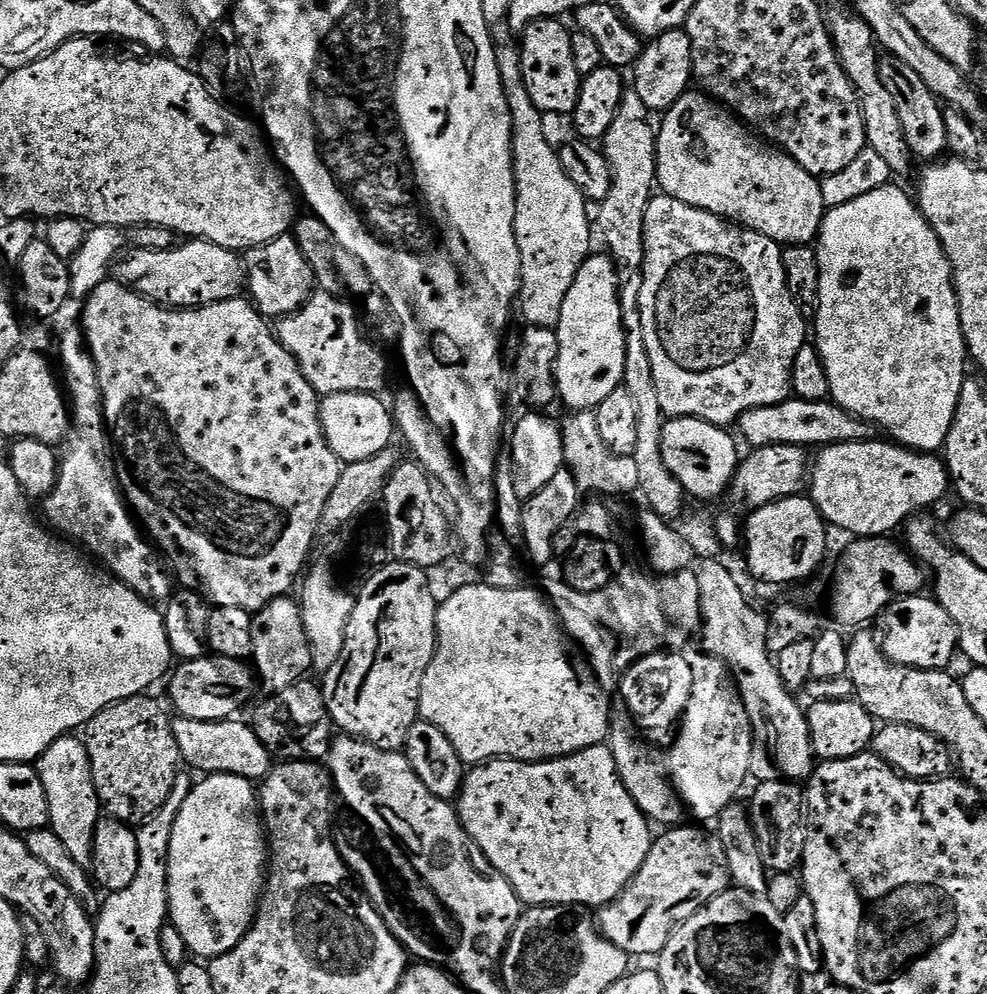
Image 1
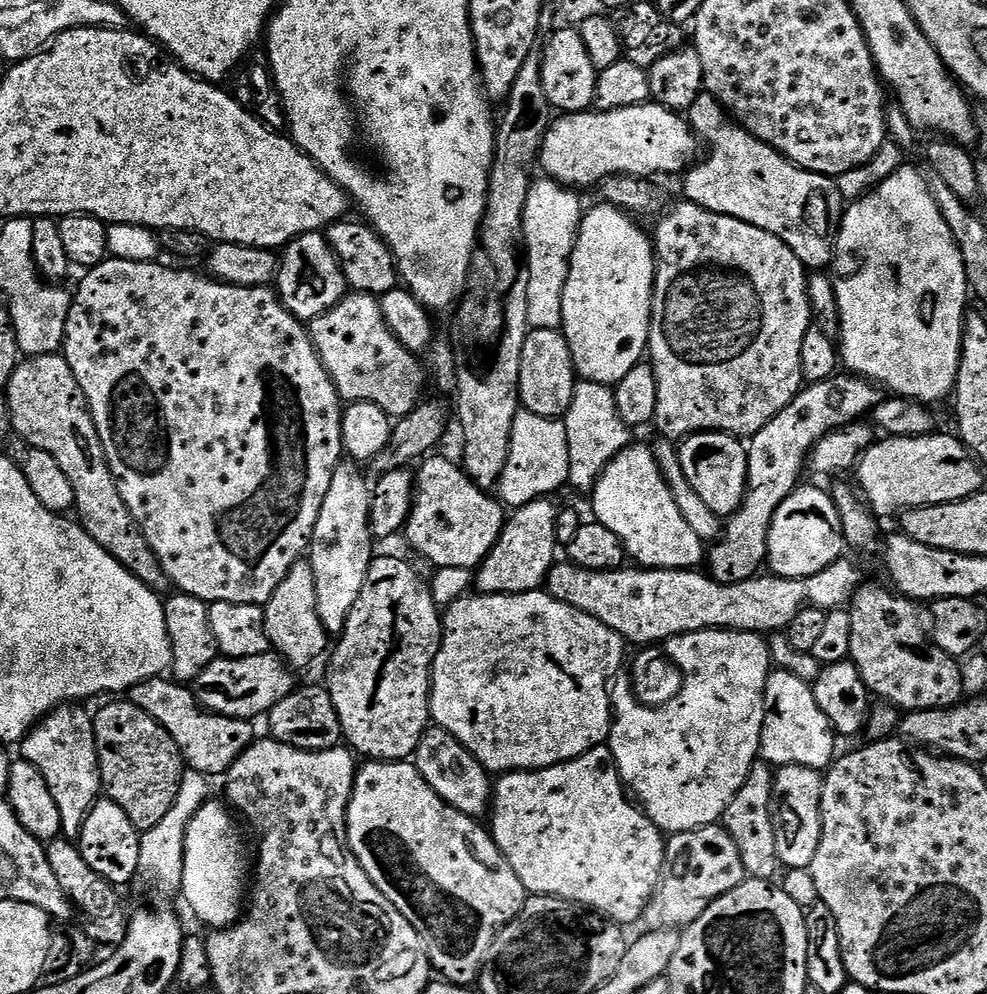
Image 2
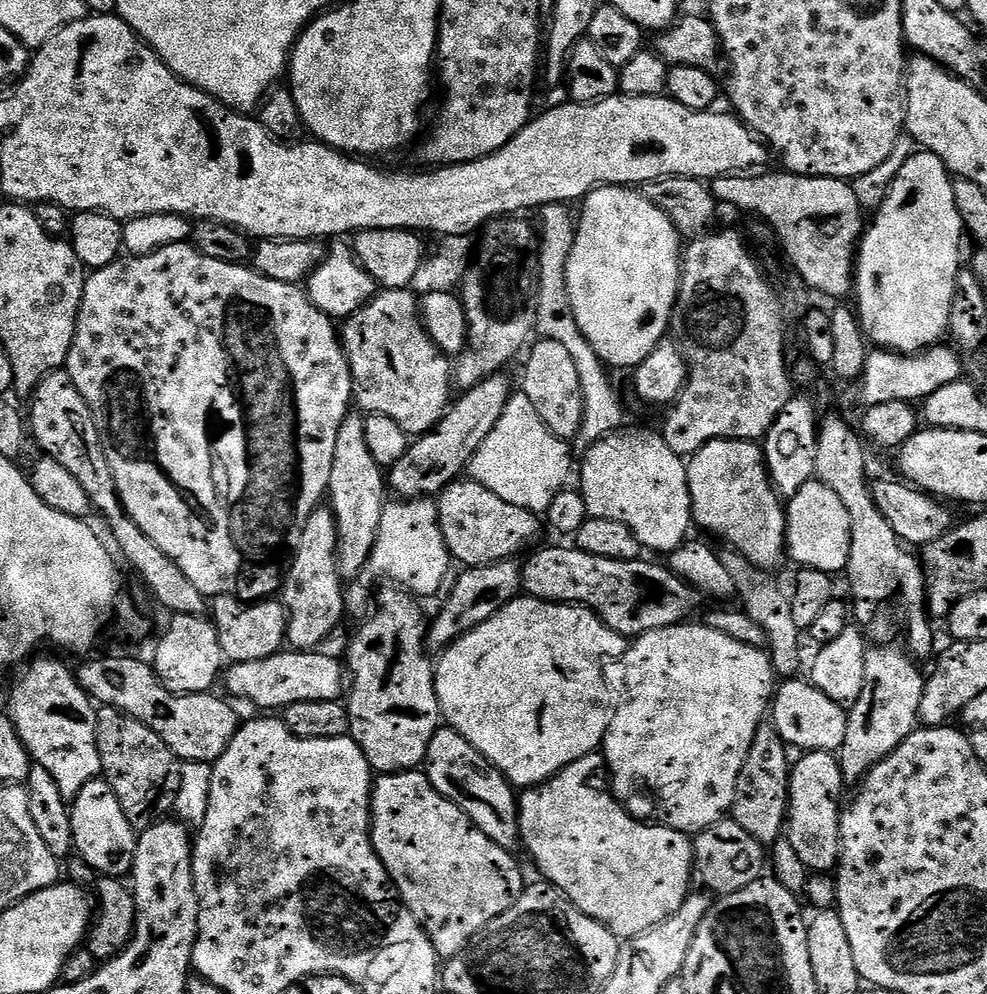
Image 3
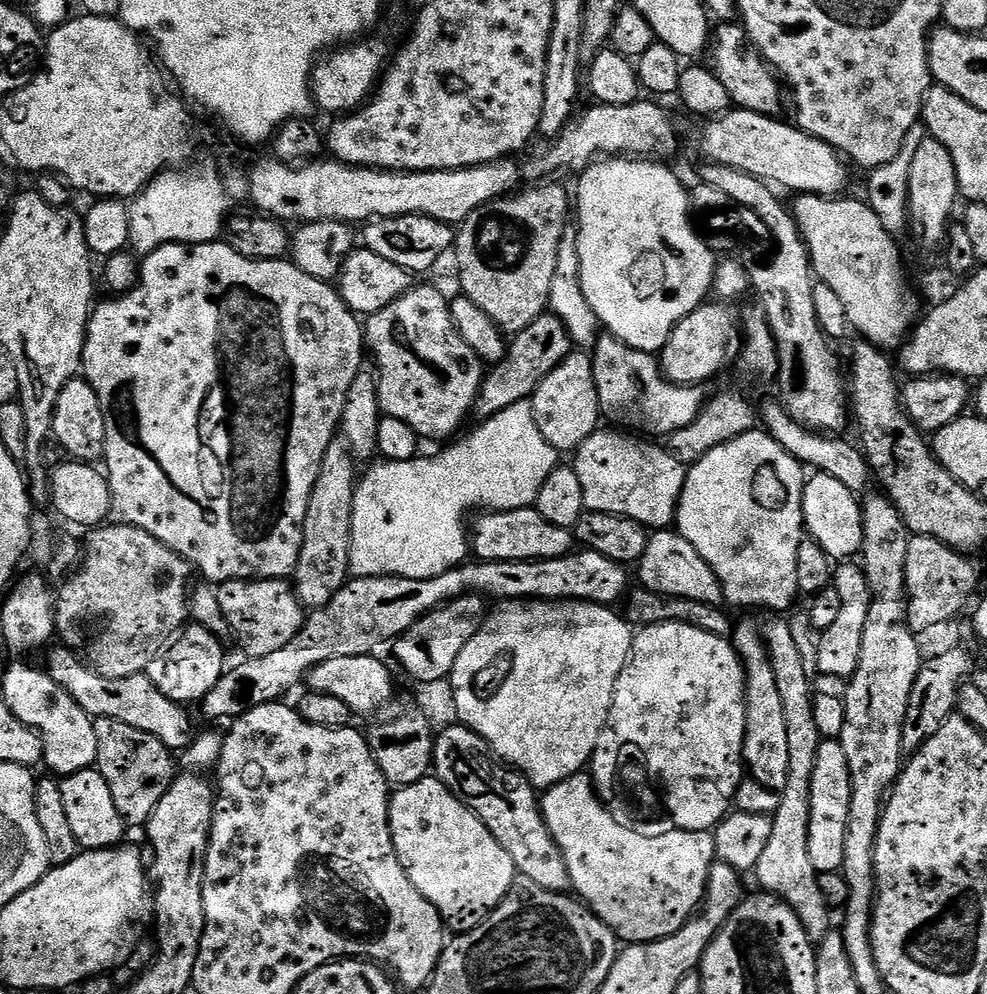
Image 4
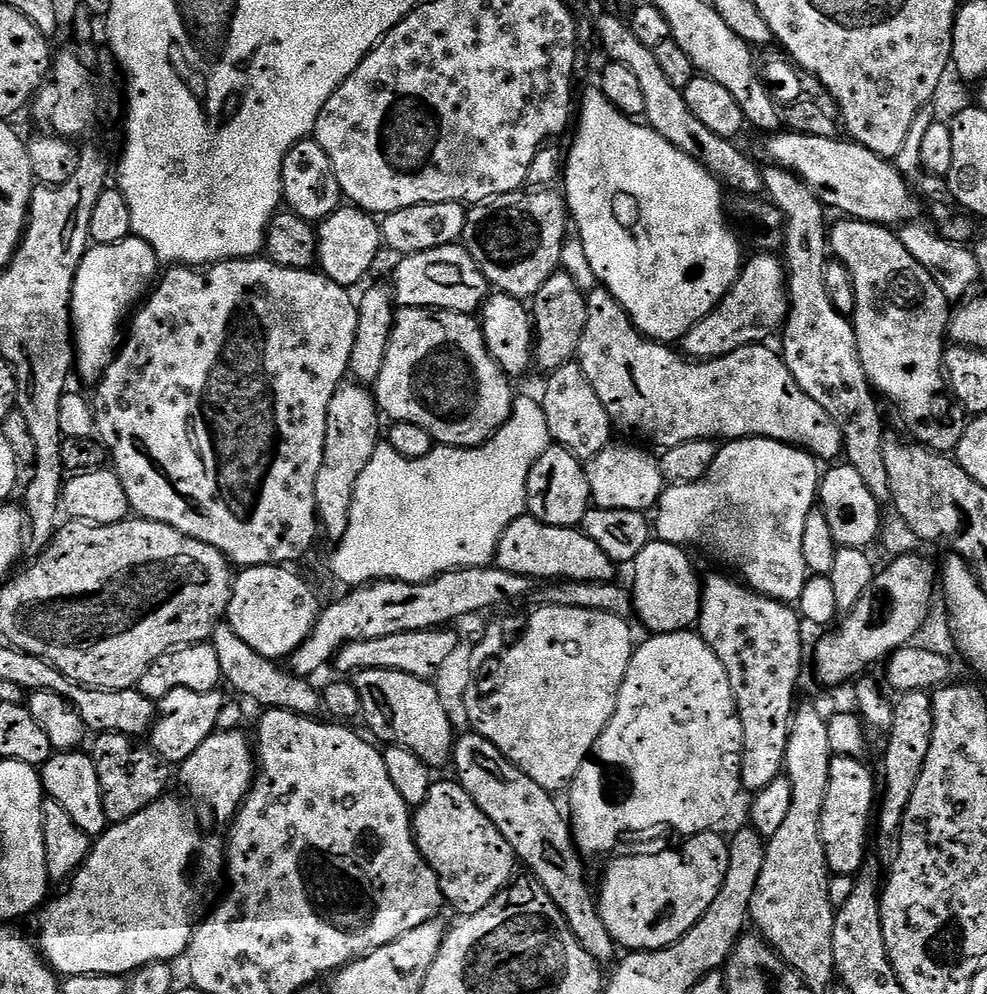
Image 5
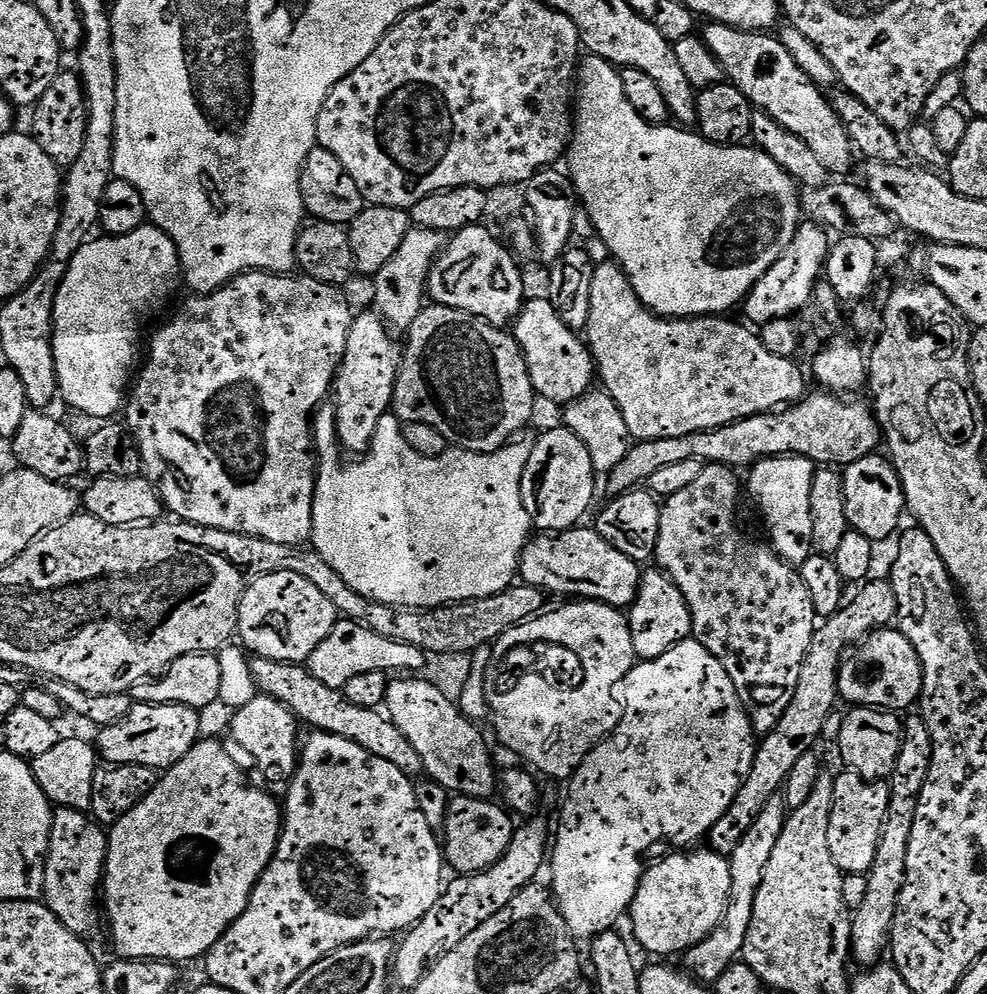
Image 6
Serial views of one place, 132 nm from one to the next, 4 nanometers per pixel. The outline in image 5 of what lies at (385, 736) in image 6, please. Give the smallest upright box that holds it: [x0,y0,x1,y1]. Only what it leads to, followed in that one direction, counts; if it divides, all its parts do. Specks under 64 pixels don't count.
[210,623,322,717]

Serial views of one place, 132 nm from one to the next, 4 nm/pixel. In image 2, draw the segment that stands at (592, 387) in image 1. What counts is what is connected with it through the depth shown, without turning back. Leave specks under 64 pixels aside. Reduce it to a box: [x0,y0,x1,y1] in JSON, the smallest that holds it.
[560,203,656,386]

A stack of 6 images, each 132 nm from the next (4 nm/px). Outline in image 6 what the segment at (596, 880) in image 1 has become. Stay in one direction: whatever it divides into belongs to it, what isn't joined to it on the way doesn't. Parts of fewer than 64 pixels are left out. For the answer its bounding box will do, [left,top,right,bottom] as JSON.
[630,850,732,958]

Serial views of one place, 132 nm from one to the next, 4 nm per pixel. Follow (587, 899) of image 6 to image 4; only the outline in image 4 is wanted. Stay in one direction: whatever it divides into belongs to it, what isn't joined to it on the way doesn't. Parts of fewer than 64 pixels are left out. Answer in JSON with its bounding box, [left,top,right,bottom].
[612,621,746,832]

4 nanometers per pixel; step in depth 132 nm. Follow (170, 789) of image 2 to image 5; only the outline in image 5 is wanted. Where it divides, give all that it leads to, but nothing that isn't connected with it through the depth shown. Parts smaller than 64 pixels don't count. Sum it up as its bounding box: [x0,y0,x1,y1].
[90,732,170,825]

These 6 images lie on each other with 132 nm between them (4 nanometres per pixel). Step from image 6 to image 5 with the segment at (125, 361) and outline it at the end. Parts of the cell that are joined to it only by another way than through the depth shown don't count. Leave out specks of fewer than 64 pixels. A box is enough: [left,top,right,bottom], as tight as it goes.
[72,235,162,385]

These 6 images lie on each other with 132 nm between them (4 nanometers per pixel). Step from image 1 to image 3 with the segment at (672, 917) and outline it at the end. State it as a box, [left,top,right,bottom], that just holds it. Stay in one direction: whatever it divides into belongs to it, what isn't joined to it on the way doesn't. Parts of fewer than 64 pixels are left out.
[692,818,766,897]

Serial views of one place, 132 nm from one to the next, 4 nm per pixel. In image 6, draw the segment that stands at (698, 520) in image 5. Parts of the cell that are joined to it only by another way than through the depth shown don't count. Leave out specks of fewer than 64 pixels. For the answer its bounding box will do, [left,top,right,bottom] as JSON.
[746,456,814,566]

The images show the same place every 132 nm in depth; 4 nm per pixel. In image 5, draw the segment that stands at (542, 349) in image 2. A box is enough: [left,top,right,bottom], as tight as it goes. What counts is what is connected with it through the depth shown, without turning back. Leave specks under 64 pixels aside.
[542,363,614,462]

